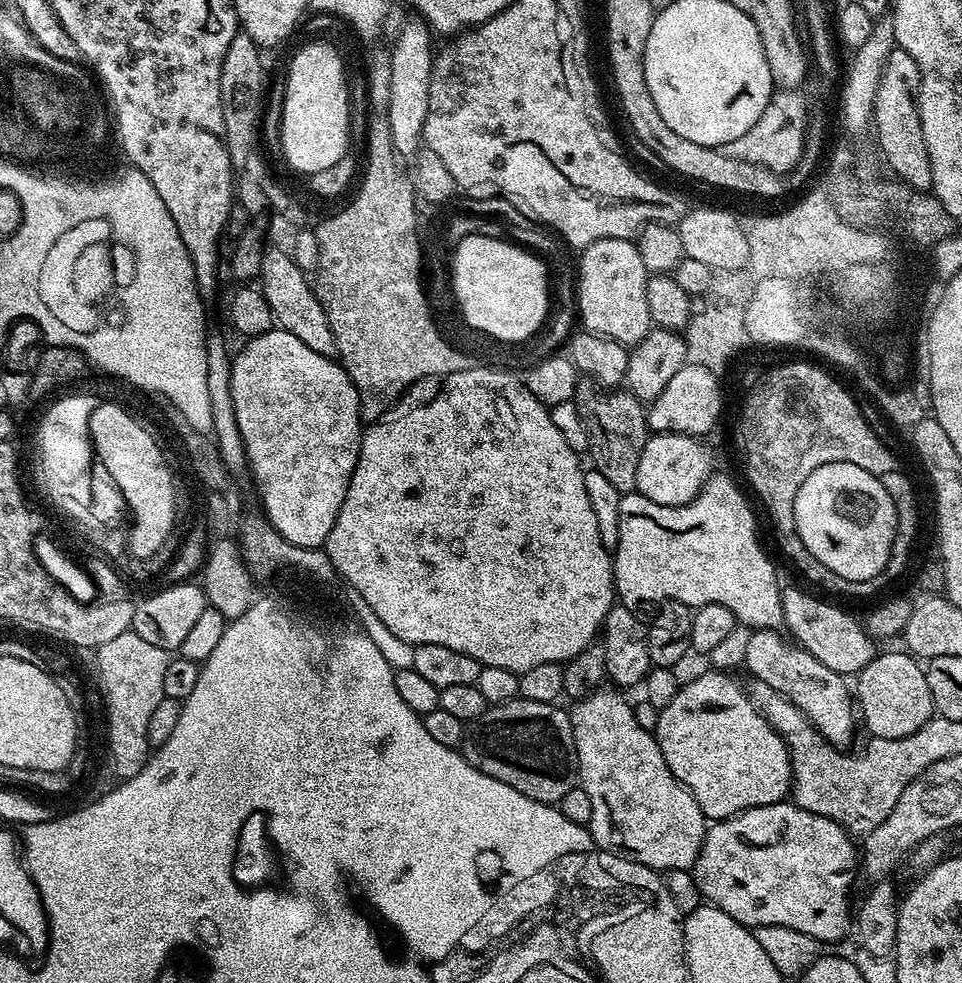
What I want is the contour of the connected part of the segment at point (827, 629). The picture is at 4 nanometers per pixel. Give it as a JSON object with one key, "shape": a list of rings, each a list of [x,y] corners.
{"shape":[[[785,587],[780,594],[782,610],[784,611],[783,627],[789,628],[791,639],[804,648],[822,666],[830,666],[830,670],[848,678],[859,674],[867,664],[878,655],[877,641],[865,631],[865,625],[856,621],[848,612],[803,592],[800,588]]]}

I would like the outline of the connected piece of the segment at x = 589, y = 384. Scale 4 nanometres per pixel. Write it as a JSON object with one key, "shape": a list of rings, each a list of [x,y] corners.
{"shape":[[[588,378],[581,379],[577,383],[574,403],[586,426],[588,448],[590,453],[592,452],[593,462],[596,463],[593,464],[595,471],[602,473],[621,494],[633,491],[638,474],[638,458],[642,458],[642,450],[650,435],[645,405],[628,390],[609,390]]]}

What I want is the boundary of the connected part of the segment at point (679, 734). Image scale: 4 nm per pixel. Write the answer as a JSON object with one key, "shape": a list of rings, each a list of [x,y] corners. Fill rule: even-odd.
{"shape":[[[707,670],[692,681],[681,683],[670,706],[659,709],[654,735],[666,758],[666,766],[692,793],[709,821],[729,820],[748,808],[778,804],[792,792],[792,759],[784,738],[750,702],[747,691],[724,670]]]}

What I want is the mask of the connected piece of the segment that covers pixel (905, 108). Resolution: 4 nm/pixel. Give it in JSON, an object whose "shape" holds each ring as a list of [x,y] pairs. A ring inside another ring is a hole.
{"shape":[[[899,47],[890,50],[886,66],[882,66],[882,78],[878,82],[871,123],[874,125],[876,140],[880,143],[880,152],[884,155],[883,163],[890,169],[891,175],[901,185],[908,185],[919,192],[927,192],[932,187],[932,171],[926,142],[922,138],[920,108],[916,104],[916,94],[919,90],[918,62],[914,62],[914,58],[906,54],[906,50]]]}

